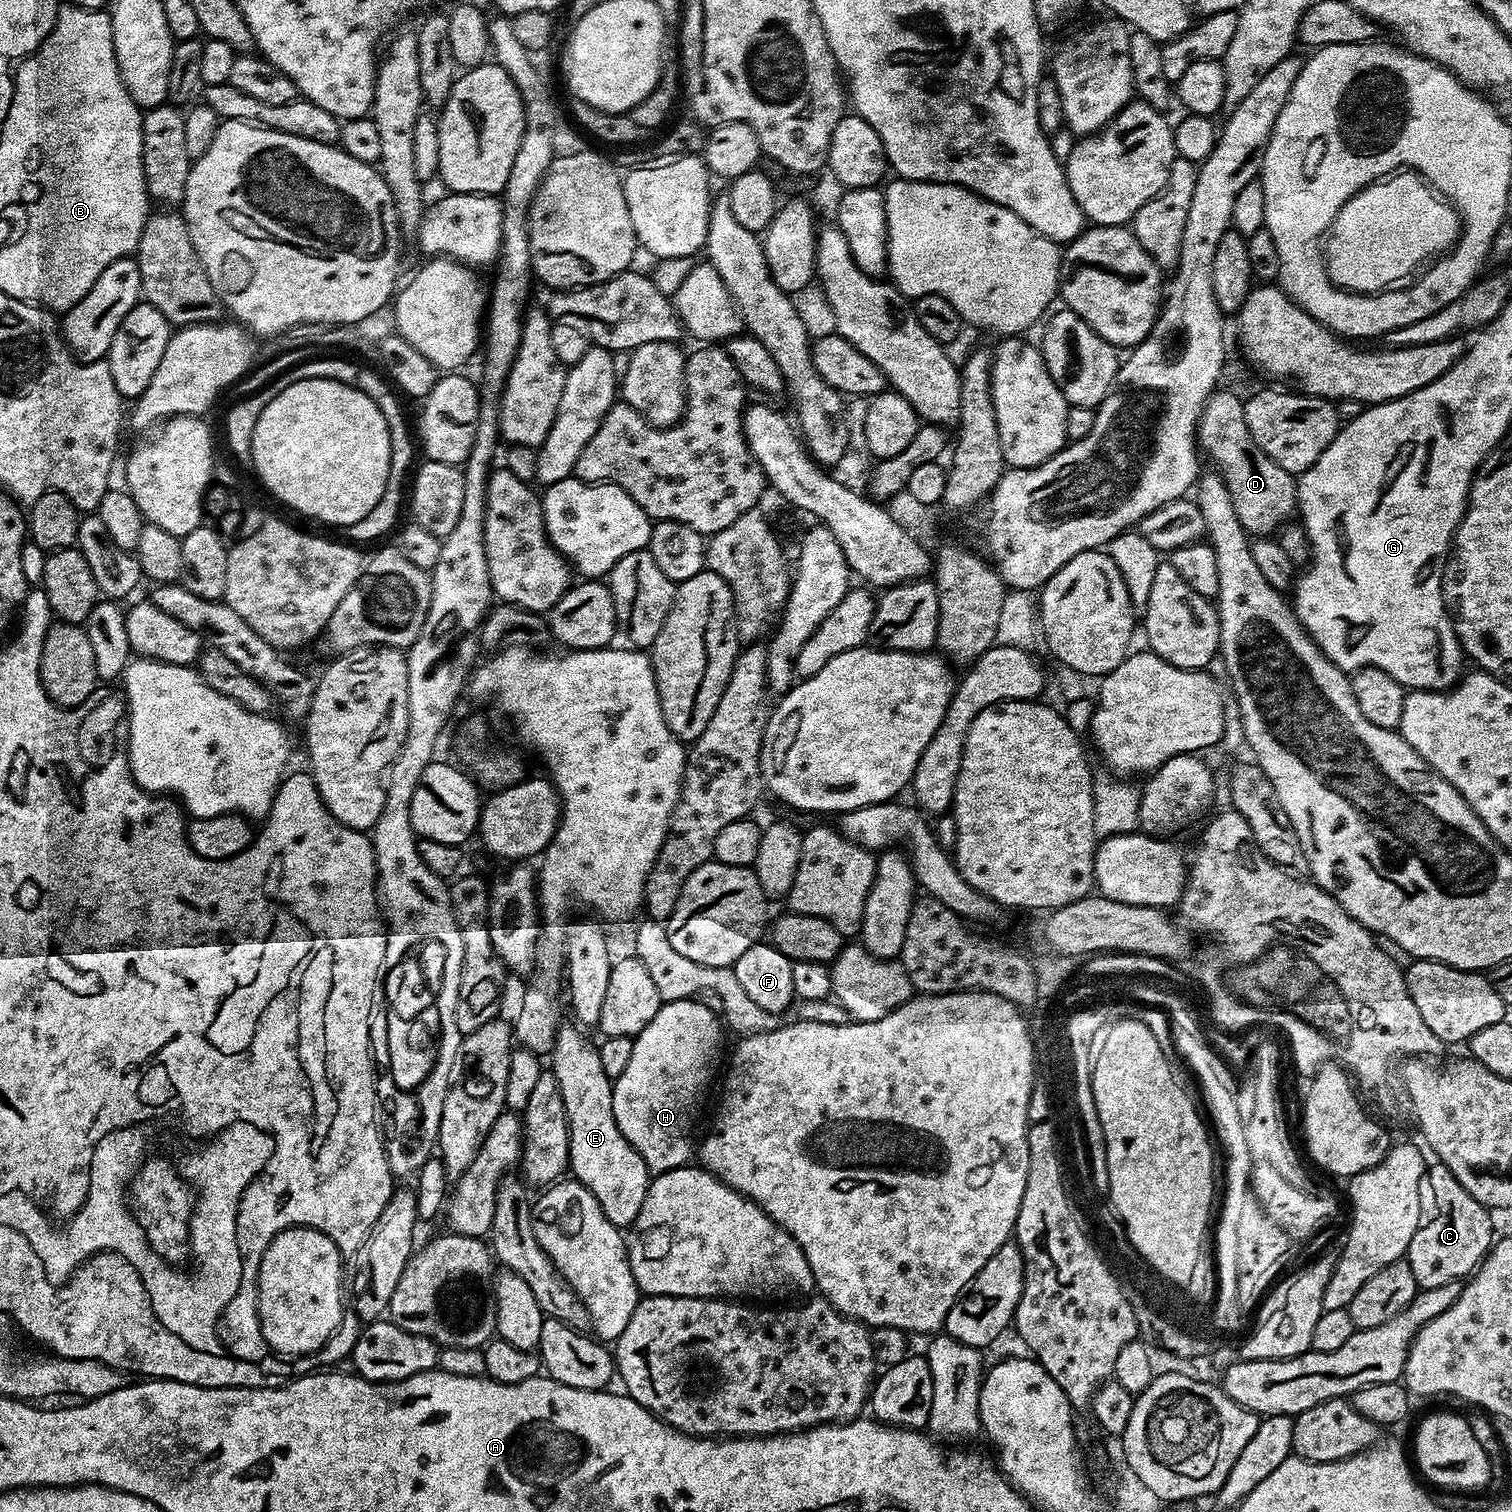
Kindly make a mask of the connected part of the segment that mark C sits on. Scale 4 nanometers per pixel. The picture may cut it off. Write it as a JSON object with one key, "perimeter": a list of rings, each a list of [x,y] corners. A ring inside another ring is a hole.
{"perimeter":[[[1433,1163],[1426,1172],[1427,1187],[1432,1187],[1436,1213],[1421,1223],[1406,1253],[1406,1261],[1421,1289],[1455,1284],[1471,1277],[1488,1255],[1493,1243],[1489,1209],[1479,1204],[1450,1174],[1445,1164]]]}

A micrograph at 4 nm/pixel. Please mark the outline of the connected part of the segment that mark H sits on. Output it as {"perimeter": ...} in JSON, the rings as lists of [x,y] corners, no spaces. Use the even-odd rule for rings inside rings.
{"perimeter":[[[699,999],[661,1003],[658,1014],[633,1039],[630,1063],[612,1085],[618,1130],[638,1150],[649,1173],[685,1167],[694,1156],[692,1131],[700,1099],[716,1072],[724,1048],[725,1025]]]}

